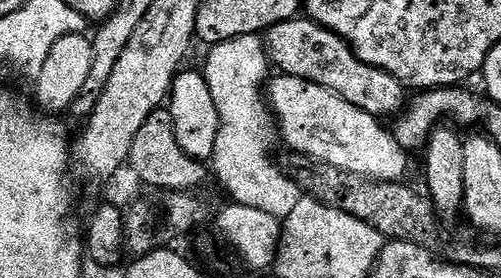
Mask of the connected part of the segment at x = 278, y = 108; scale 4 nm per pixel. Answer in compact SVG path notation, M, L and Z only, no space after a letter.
M277 75L268 82L267 100L273 116L279 126L280 136L290 145L294 154L315 161L322 161L331 167L339 167L348 173L360 177L370 177L373 181L400 182L401 177L409 169L410 154L394 139L388 128L384 129L378 118L372 117L367 111L359 111L347 99L327 91L327 87L319 87L310 81Z

